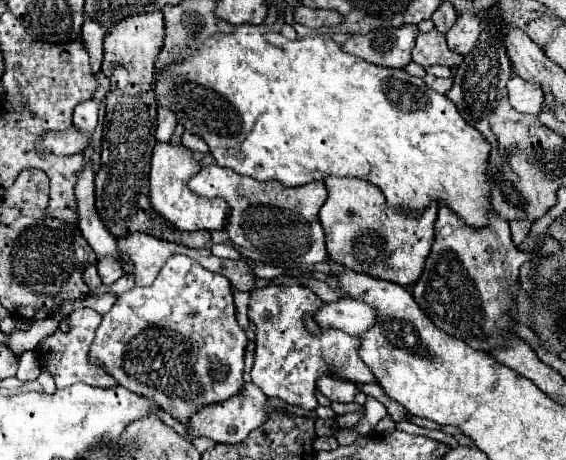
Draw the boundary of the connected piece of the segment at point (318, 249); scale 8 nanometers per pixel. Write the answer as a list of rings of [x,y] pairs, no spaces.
[[[203,166],[197,176],[189,180],[189,188],[205,198],[223,198],[231,208],[235,208],[237,198],[237,216],[235,228],[227,228],[229,238],[235,246],[253,252],[255,260],[261,260],[279,268],[305,268],[317,262],[327,260],[325,236],[319,222],[319,208],[327,200],[327,188],[323,182],[311,182],[299,188],[285,188],[279,182],[259,182],[249,176],[235,174],[231,168],[221,166]]]

